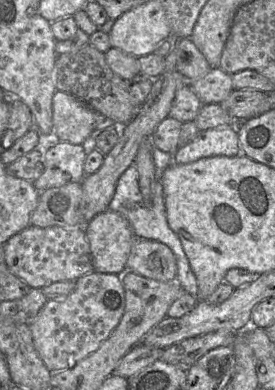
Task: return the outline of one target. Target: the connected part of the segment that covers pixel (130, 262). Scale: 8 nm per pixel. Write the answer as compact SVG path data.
M135 239L127 260L127 271L162 282L175 282L177 260L165 244L146 239Z

